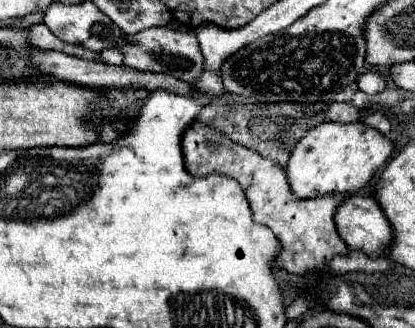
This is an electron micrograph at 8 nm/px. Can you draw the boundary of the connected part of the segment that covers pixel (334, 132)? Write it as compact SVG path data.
M326 122L308 130L308 134L294 146L286 174L292 192L300 198L316 198L330 192L356 194L390 160L392 152L394 144L372 126L362 122Z

